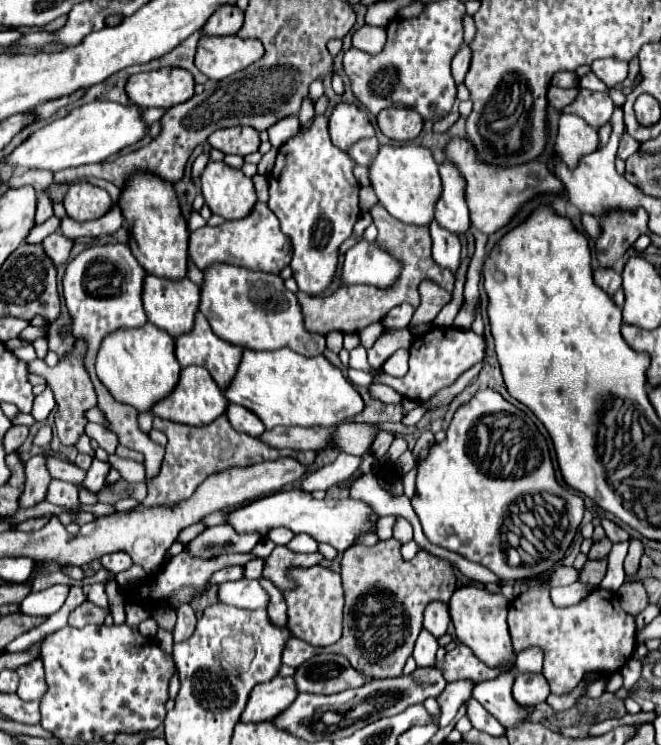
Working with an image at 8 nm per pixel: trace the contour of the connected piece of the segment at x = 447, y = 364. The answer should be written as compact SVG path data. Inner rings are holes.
M452 326L450 328L432 328L432 330L414 338L414 342L410 346L410 370L408 370L408 374L402 378L378 376L378 382L388 384L404 398L426 402L442 388L452 386L458 380L458 376L462 376L476 362L480 362L484 358L484 354L486 354L486 344L472 330L458 330L458 328L454 330Z

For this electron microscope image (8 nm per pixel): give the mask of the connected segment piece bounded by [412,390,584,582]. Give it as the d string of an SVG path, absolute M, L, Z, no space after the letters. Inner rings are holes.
M496 390L476 392L470 402L456 410L446 430L446 438L434 444L426 460L418 464L416 496L412 498L412 506L422 522L424 536L432 544L458 552L508 582L534 578L552 570L552 566L562 560L584 516L584 500L556 482L546 438L538 432L526 412L504 400L504 396ZM536 492L550 492L566 498L570 528L562 544L550 558L542 560L540 566L514 568L506 562L506 552L500 546L500 526L508 506L518 496Z

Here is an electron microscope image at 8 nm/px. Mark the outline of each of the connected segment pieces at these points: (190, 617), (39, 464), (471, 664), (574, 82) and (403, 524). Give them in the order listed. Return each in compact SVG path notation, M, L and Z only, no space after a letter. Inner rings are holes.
M184 604L176 610L178 614L178 622L176 622L176 628L174 628L174 640L180 642L184 638L188 638L192 632L194 632L194 626L196 626L196 616L194 616L194 610L190 604Z
M42 456L30 458L24 466L24 470L26 470L26 484L24 484L22 496L18 498L18 506L20 508L32 508L40 500L44 500L46 486L50 482L50 472L46 470Z
M460 643L444 656L442 672L444 672L446 682L456 682L456 680L480 682L480 680L490 680L498 676L502 670L490 670L482 666L473 652Z
M556 72L552 76L552 84L560 88L578 88L578 76L574 72Z
M396 516L394 538L398 538L400 542L408 542L408 540L412 540L412 526L410 526L410 522L406 522L406 518L402 518L402 516Z

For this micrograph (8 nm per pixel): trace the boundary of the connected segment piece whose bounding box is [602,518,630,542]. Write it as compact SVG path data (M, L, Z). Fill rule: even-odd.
M608 518L602 520L602 528L606 530L606 536L608 536L612 542L620 542L620 540L628 540L628 538L630 538L624 528L620 528L618 524L614 524L614 522L608 520Z

